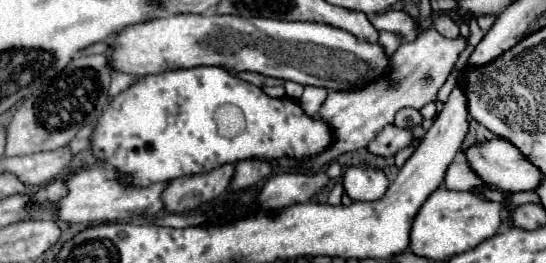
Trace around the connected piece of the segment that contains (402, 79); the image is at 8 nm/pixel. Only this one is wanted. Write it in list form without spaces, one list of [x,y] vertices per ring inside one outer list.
[[[420,29],[418,37],[414,41],[406,41],[400,45],[400,49],[390,57],[392,63],[392,73],[380,81],[370,83],[364,89],[354,89],[354,91],[330,91],[324,105],[318,111],[318,119],[324,119],[324,123],[330,125],[332,129],[332,143],[316,157],[310,159],[294,159],[288,157],[290,167],[298,165],[308,165],[308,167],[322,167],[330,161],[334,161],[338,155],[348,153],[348,151],[358,151],[366,147],[374,135],[386,127],[388,123],[394,121],[396,111],[404,107],[414,107],[422,109],[426,103],[436,99],[438,89],[446,83],[450,71],[454,69],[458,55],[466,49],[466,39],[460,35],[456,39],[448,39],[440,35],[436,29]]]

